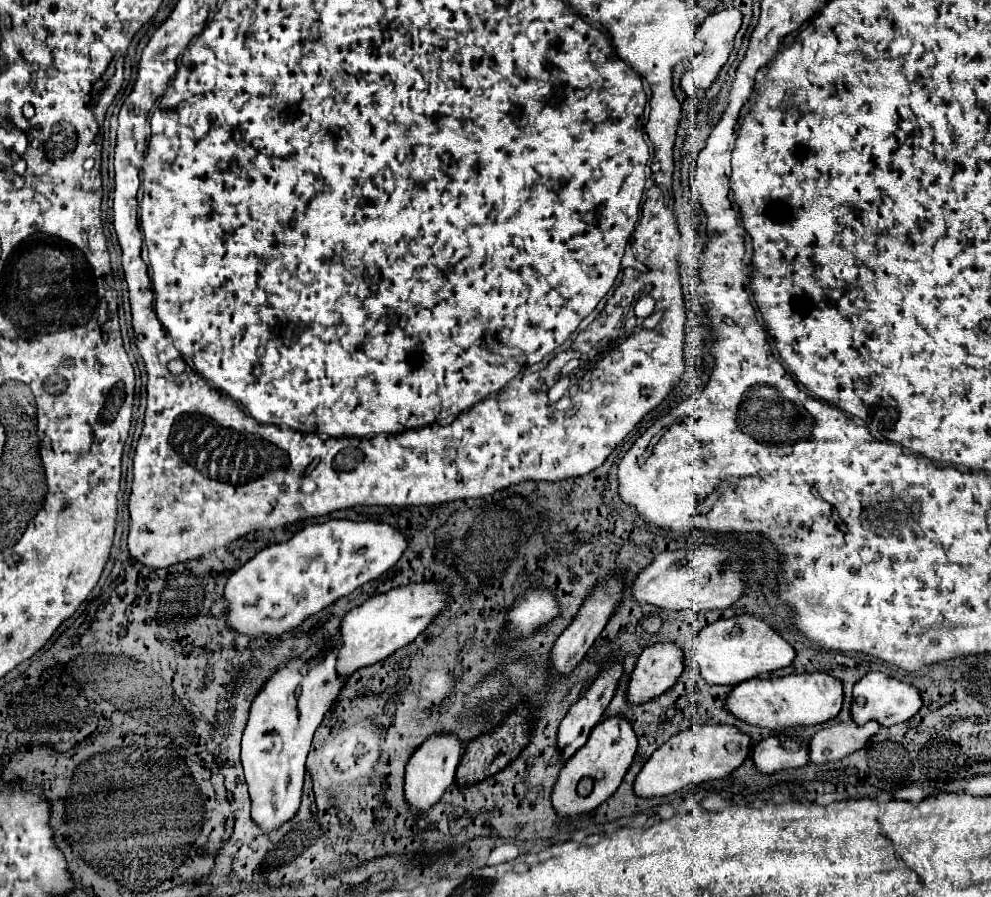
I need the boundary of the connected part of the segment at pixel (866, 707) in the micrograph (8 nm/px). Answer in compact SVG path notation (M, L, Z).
M868 672L856 686L854 686L854 702L852 702L852 718L858 724L868 720L878 720L882 726L892 726L898 722L906 722L912 718L922 706L920 692L914 684L896 680L886 676L884 672Z

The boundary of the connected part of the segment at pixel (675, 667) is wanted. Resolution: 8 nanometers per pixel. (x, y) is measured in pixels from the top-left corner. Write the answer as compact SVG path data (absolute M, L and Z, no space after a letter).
M674 642L646 646L630 678L628 698L634 704L652 700L672 688L684 670L684 650Z

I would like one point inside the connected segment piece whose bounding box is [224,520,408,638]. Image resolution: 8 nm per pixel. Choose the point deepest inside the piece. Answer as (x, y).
(284, 583)

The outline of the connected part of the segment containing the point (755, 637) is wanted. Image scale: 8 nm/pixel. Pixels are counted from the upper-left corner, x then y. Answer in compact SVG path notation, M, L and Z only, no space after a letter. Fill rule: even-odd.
M756 614L732 616L728 620L708 624L700 632L698 646L694 650L696 668L708 684L740 684L760 674L790 666L794 658L796 650L766 620L758 618Z

